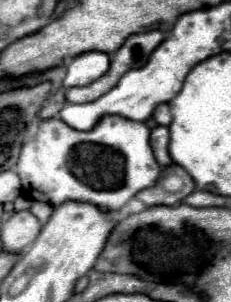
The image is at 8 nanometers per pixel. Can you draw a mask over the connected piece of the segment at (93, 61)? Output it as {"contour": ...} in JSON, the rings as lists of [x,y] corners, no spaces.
{"contour":[[[100,51],[82,53],[68,63],[64,87],[72,89],[72,87],[88,85],[96,81],[98,77],[102,77],[108,71],[108,67],[110,67],[110,59],[106,53],[100,53]]]}

